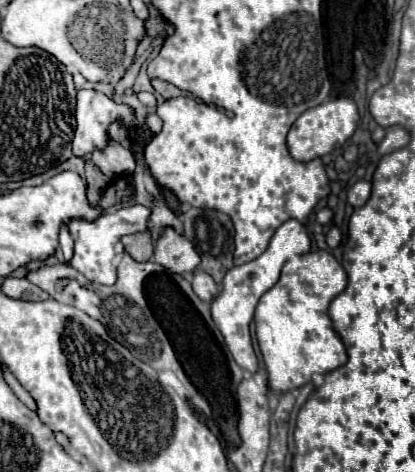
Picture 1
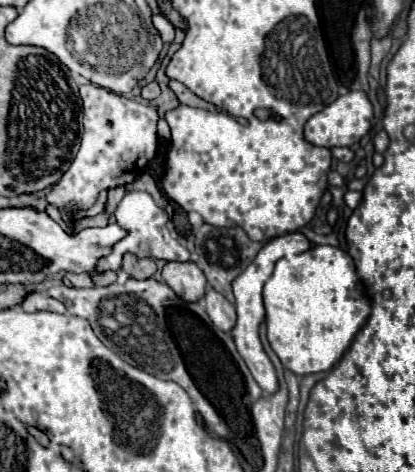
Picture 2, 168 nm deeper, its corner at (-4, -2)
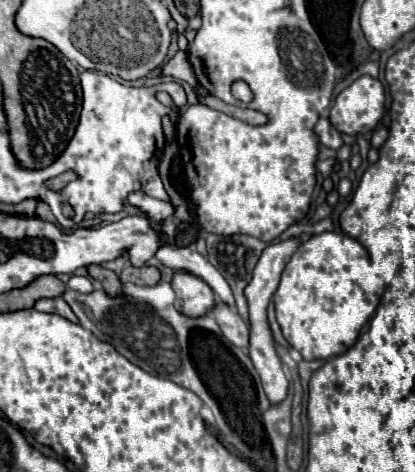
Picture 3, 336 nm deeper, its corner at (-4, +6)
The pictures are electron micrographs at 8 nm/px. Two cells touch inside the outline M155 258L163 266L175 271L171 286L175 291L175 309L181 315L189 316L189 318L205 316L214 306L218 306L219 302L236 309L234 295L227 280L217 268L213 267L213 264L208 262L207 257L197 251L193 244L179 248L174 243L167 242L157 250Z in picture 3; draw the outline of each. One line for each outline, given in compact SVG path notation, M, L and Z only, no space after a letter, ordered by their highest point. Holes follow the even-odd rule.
M167 242L157 250L155 258L161 262L163 266L171 268L171 270L174 270L175 272L188 272L189 275L193 275L196 278L203 280L203 282L206 282L206 284L210 286L211 290L213 290L220 303L225 303L229 308L234 310L236 309L234 295L227 280L225 280L225 277L223 277L217 268L213 267L213 264L208 262L207 257L201 255L201 253L197 251L193 244L179 248L174 245L174 243Z
M188 272L174 273L171 282L176 297L174 305L181 315L199 318L218 306L219 300L206 282Z

